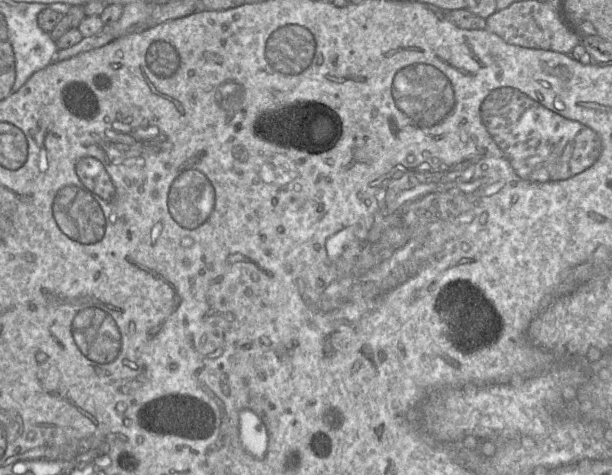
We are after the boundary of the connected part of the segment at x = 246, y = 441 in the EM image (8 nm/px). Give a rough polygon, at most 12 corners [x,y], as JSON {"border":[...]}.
{"border":[[249,410],[240,412],[240,440],[256,458],[266,454],[268,433]]}

